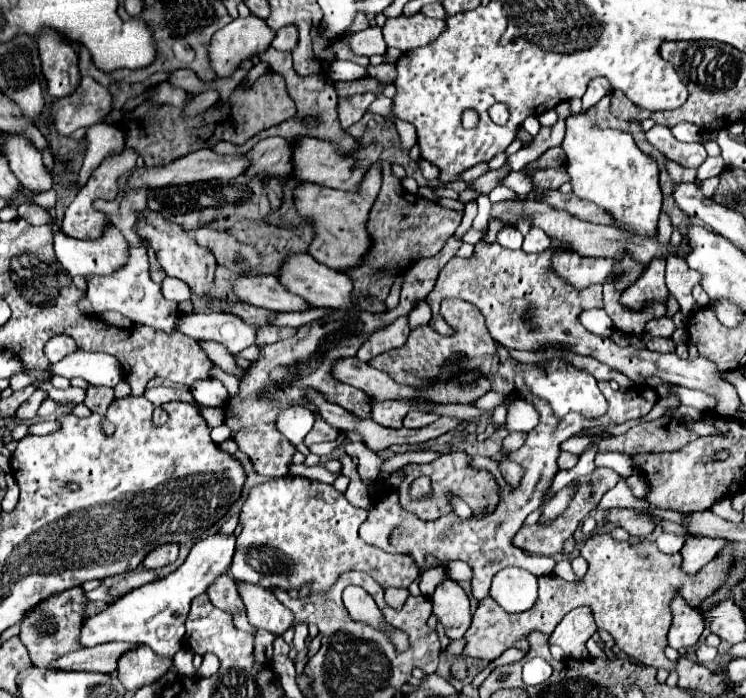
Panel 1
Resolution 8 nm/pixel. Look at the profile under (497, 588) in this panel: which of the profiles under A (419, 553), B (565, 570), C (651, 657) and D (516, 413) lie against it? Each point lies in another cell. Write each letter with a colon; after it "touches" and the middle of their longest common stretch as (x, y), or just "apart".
A: touches (507, 567)
B: apart
C: touches (517, 612)
D: apart

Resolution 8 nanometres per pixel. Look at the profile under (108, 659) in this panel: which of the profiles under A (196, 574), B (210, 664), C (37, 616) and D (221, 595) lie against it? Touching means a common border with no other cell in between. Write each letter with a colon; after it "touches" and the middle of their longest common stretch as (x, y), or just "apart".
A: touches (113, 641)
B: apart
C: touches (65, 654)
D: apart

